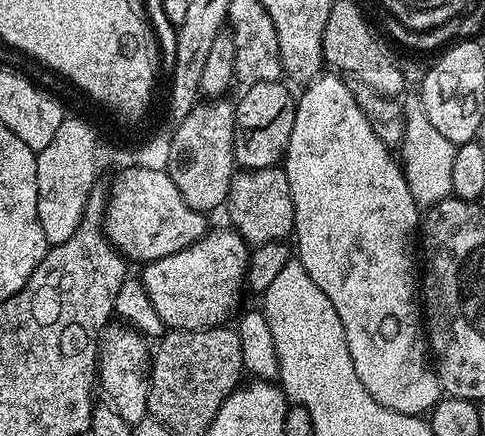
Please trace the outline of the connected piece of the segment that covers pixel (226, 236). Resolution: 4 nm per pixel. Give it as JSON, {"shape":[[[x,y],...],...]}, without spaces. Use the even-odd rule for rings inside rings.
{"shape":[[[208,230],[203,238],[193,245],[173,253],[169,257],[154,259],[142,268],[141,278],[145,293],[149,293],[149,301],[153,301],[153,309],[157,309],[157,317],[161,317],[164,328],[176,331],[201,331],[204,327],[217,327],[223,319],[239,303],[245,291],[245,280],[249,266],[249,244],[239,236],[238,231]]]}

